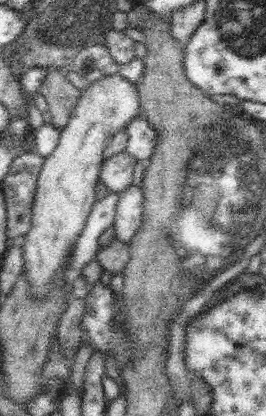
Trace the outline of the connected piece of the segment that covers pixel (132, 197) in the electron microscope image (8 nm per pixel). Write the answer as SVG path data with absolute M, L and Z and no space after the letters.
M130 185L119 193L113 227L116 238L128 243L143 221L143 190L140 185Z

